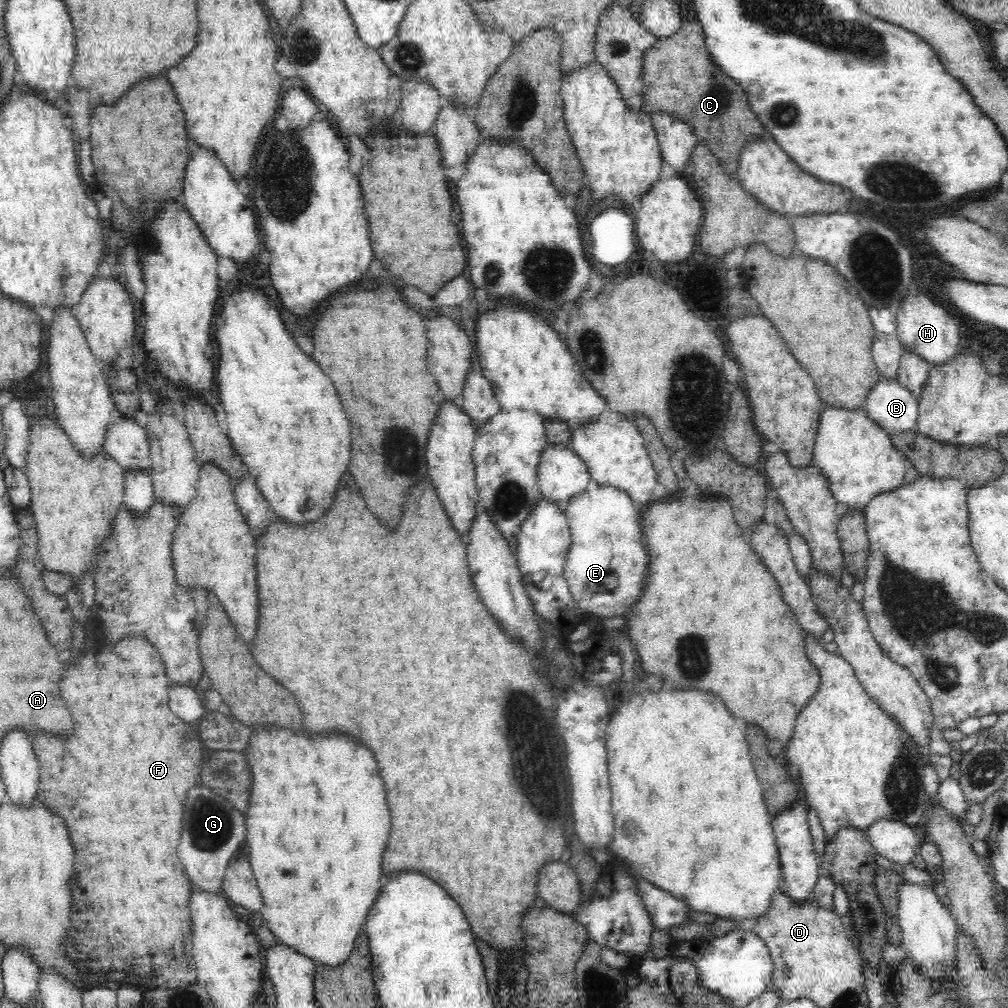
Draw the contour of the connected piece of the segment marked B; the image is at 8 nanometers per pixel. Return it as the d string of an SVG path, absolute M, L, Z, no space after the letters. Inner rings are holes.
M879 373L878 380L868 389L865 400L865 410L888 434L894 431L905 431L917 428L919 413L919 398L908 387L904 386L897 377L887 377Z

